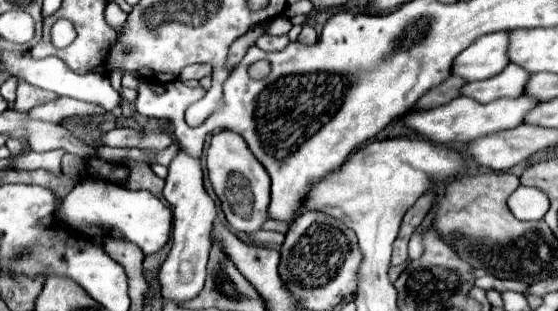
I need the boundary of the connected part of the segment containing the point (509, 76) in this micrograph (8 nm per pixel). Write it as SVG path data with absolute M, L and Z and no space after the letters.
M510 63L502 73L490 79L462 85L460 95L476 99L478 103L490 103L496 101L498 97L520 97L524 93L524 85L528 77L530 75L522 67Z

